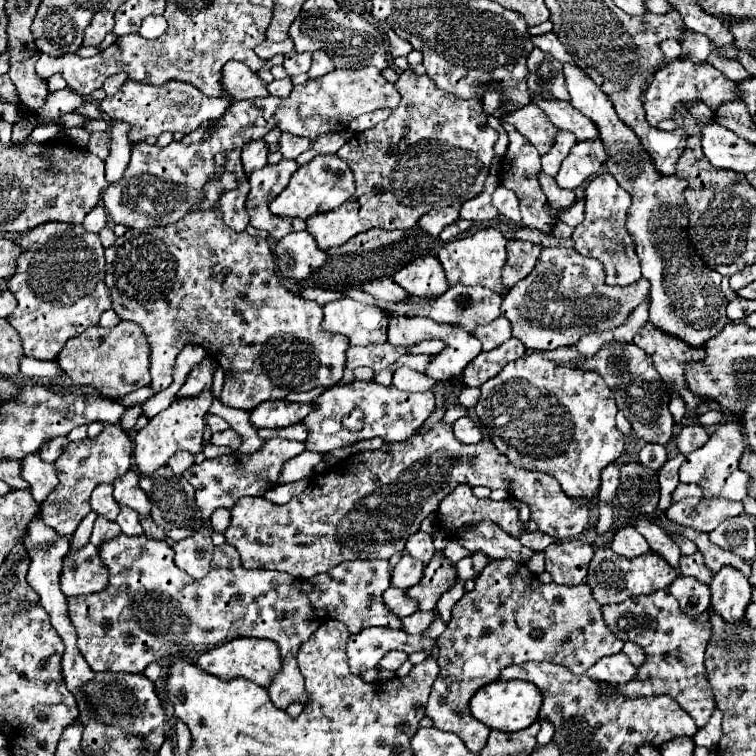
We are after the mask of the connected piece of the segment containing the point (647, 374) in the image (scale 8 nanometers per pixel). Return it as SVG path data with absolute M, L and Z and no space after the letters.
M615 342L615 344L603 346L591 358L583 358L575 346L561 346L555 350L543 350L541 354L547 360L553 360L555 364L575 362L575 368L579 368L583 372L591 370L591 372L601 374L617 400L617 408L623 408L623 414L631 422L635 434L645 442L657 442L661 446L665 446L661 442L661 438L669 442L673 420L671 420L671 412L667 408L667 404L669 404L667 384L661 380L659 372L651 364L651 356L647 356L647 352L643 352L635 344L617 344Z

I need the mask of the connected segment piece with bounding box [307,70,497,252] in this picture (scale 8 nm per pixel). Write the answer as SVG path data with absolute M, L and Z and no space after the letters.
M405 70L395 86L401 94L401 102L393 114L371 130L355 134L337 152L337 156L345 160L355 174L357 190L353 198L349 198L337 210L325 212L323 216L311 216L311 220L307 220L307 232L315 238L317 248L323 252L333 246L341 246L349 238L371 228L409 230L431 208L463 204L483 192L485 180L489 176L489 166L495 156L493 146L497 142L497 132L487 124L481 100L459 100L449 92L439 90L427 74L419 76L413 70Z

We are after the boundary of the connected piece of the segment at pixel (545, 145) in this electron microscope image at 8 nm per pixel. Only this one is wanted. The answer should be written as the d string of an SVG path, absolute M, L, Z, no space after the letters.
M537 104L523 106L521 110L515 110L507 116L507 122L511 122L537 150L539 154L547 154L557 138L557 128L547 120L545 112L537 108Z

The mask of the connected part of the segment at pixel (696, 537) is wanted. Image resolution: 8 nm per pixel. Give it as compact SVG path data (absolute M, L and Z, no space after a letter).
M679 528L679 532L681 532L681 536L693 540L693 542L697 544L697 548L699 548L699 552L703 554L705 564L707 564L707 568L709 568L711 572L717 572L717 570L721 568L721 564L731 564L731 566L739 568L745 576L751 574L751 564L749 564L749 562L741 560L739 556L731 554L729 550L721 550L719 546L711 544L711 540L707 538L707 534L703 534L703 532L699 532L699 530L693 530L693 528Z

